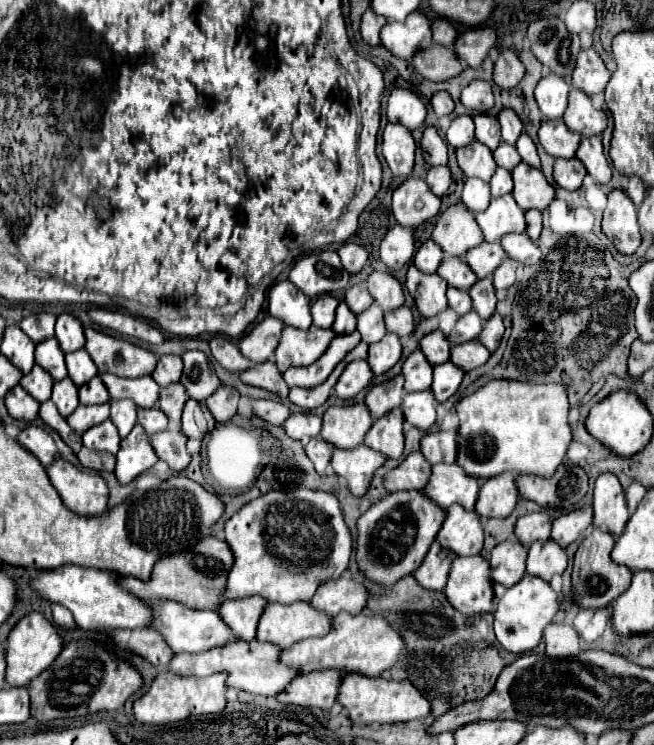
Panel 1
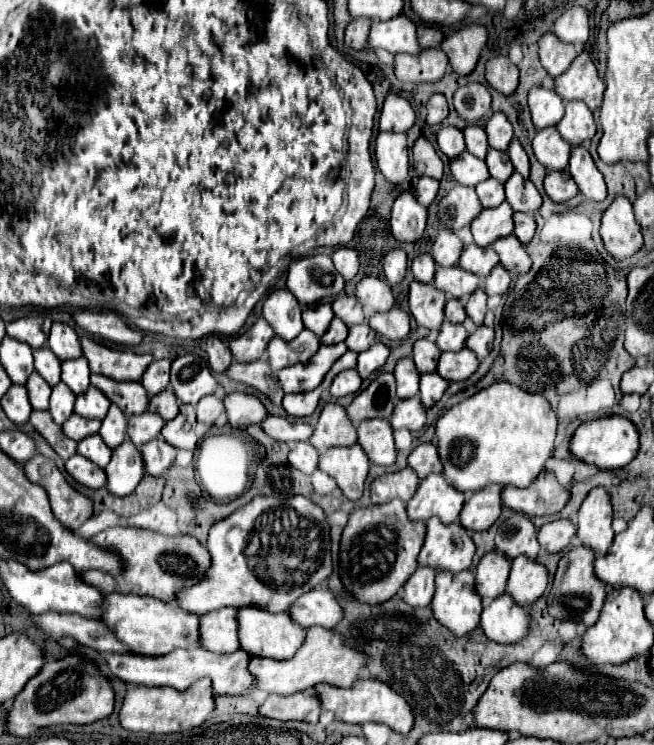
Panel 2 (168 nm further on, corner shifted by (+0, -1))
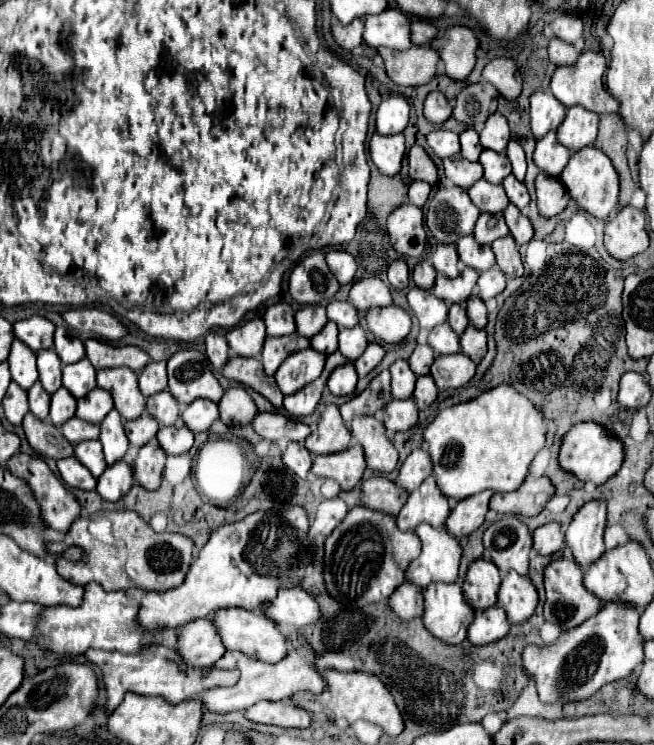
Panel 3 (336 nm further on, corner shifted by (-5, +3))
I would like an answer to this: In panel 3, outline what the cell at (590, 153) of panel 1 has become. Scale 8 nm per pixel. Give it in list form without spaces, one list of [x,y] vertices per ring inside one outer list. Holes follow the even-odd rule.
[[[586,147],[576,151],[568,165],[564,167],[562,175],[560,175],[562,185],[566,187],[566,191],[570,193],[570,199],[584,211],[588,211],[592,217],[606,221],[610,215],[616,213],[618,209],[618,191],[620,191],[620,181],[618,181],[618,173],[612,165],[612,161],[596,147]]]

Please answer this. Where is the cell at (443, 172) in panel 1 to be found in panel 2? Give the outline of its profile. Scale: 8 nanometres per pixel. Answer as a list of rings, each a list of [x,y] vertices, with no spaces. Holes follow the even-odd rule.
[[[421,177],[419,183],[417,183],[417,189],[415,189],[415,197],[423,205],[431,205],[433,199],[437,197],[437,191],[439,191],[439,181],[437,179],[433,179],[433,177]]]

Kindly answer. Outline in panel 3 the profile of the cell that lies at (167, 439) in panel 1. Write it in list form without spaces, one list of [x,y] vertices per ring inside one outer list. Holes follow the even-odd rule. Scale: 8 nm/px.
[[[152,439],[144,447],[140,447],[134,463],[132,463],[132,475],[138,485],[144,489],[158,489],[162,481],[162,469],[166,463],[166,453],[158,449],[158,443]]]

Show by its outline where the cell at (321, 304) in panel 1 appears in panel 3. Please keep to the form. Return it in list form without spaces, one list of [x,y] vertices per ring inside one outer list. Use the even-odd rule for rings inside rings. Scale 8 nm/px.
[[[322,305],[302,307],[294,313],[294,321],[296,321],[296,333],[300,337],[308,339],[308,337],[320,333],[322,327],[326,325],[326,309]]]

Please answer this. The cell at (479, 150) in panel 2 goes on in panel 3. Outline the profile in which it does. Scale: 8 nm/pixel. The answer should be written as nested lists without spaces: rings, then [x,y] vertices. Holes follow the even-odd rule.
[[[466,129],[464,133],[460,133],[460,155],[468,161],[478,161],[480,153],[482,153],[482,145],[478,141],[478,133],[476,129]]]

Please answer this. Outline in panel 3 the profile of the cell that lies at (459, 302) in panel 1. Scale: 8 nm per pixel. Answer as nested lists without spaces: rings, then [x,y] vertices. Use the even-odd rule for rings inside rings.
[[[450,305],[450,309],[448,309],[448,323],[450,323],[450,327],[452,327],[458,335],[462,335],[464,329],[468,327],[466,309],[464,309],[462,305]]]

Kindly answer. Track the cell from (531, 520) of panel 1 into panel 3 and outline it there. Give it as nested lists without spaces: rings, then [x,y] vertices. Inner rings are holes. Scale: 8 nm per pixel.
[[[504,515],[494,521],[482,535],[484,557],[490,559],[502,573],[516,571],[528,575],[528,555],[532,551],[532,533],[514,515]]]

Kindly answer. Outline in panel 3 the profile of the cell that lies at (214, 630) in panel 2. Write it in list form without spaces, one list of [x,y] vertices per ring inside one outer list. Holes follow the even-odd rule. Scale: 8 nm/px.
[[[204,617],[178,629],[176,653],[190,667],[210,667],[226,653],[226,649],[222,649],[222,641],[218,641],[210,617]]]

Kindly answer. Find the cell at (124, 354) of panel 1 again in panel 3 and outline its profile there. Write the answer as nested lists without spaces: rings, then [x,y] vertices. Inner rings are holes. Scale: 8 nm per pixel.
[[[88,339],[84,347],[86,347],[86,357],[90,359],[96,371],[108,369],[108,367],[128,367],[134,373],[140,373],[150,361],[146,351],[132,345],[116,347],[110,343],[102,343],[98,339]]]

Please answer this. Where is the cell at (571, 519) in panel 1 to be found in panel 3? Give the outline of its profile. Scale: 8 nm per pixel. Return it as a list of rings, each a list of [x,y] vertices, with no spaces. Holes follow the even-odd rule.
[[[548,523],[532,533],[534,551],[540,555],[556,555],[564,547],[564,535],[558,523]]]

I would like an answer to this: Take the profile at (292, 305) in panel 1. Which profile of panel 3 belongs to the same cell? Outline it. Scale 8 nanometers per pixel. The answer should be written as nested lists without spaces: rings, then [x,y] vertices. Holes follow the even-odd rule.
[[[288,303],[270,305],[264,313],[266,333],[270,337],[282,337],[294,333],[294,311]]]

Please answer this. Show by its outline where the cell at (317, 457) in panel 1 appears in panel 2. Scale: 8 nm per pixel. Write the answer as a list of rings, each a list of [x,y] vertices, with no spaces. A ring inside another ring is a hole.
[[[297,443],[297,447],[289,453],[289,463],[303,473],[311,475],[317,471],[319,465],[319,451],[311,443]]]

